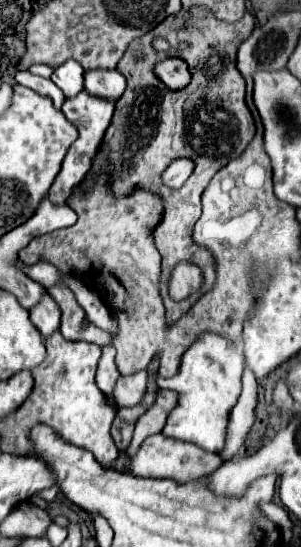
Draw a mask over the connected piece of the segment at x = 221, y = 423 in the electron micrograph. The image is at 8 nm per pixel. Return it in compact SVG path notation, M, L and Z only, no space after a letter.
M204 333L182 357L178 375L172 379L158 377L160 387L176 389L179 398L176 407L168 415L162 431L166 437L182 439L198 445L210 453L220 453L224 447L224 433L228 425L228 413L240 397L240 377L244 369L242 347L230 343L228 339Z

